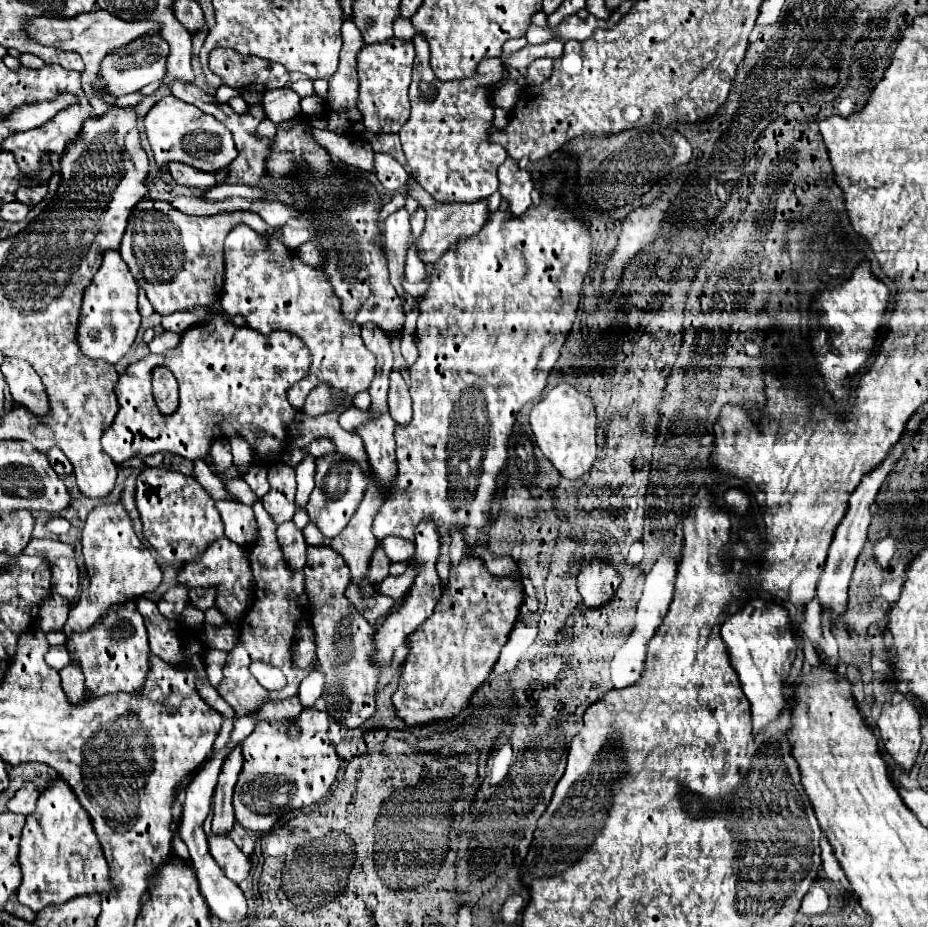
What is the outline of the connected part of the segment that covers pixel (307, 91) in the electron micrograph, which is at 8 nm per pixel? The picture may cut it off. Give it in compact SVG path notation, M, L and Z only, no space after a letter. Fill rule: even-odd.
M301 79L301 81L293 83L291 89L293 89L295 93L299 93L301 97L311 97L311 95L315 95L315 91L313 91L313 81L311 81L311 79Z

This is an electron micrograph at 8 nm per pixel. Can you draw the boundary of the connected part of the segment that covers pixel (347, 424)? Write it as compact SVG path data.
M351 407L341 415L341 427L355 433L355 427L361 427L363 423L367 423L367 419L371 419L371 407L369 409L359 409L359 407Z

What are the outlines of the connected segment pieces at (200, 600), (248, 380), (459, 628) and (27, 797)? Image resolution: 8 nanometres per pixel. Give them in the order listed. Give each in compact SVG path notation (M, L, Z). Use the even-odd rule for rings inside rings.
M197 587L190 591L188 601L192 605L205 611L211 608L215 604L216 592L217 590L215 589L215 587L209 587L207 589Z
M219 313L213 319L209 319L205 325L193 327L187 333L183 333L181 343L175 349L163 355L151 353L145 359L131 363L125 369L125 373L119 375L119 381L115 385L119 411L111 427L101 437L103 451L117 465L129 457L135 457L135 455L143 457L143 455L153 455L159 451L175 453L195 461L207 455L207 449L215 439L221 439L225 435L227 437L241 435L249 443L253 453L257 453L259 457L277 457L279 453L287 451L291 445L291 439L287 437L287 425L293 421L297 413L287 401L287 389L295 385L299 379L303 379L303 375L307 375L309 365L311 365L311 353L307 351L307 345L297 335L291 335L285 331L261 335L249 327L235 327L231 321L227 321L225 313L223 315ZM159 365L167 367L179 383L181 405L171 417L161 415L153 401L151 373Z
M461 561L459 565L451 567L449 581L441 589L441 597L437 599L433 615L407 637L409 653L403 663L399 687L391 697L397 717L403 719L407 727L417 727L437 721L449 721L451 717L459 715L469 705L471 695L487 681L493 665L499 659L501 647L509 639L509 633L517 621L521 605L523 605L521 575L495 577L489 571L483 571L483 563L473 561Z
M25 783L25 787L21 787L13 799L9 799L7 807L13 813L21 813L21 815L31 815L35 811L35 801L39 797L39 789L35 789L33 783Z

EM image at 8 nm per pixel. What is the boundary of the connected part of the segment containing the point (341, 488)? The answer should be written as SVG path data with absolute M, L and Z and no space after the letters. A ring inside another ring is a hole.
M339 453L323 455L315 459L315 489L307 503L307 513L311 523L315 523L325 537L339 535L349 523L351 515L359 507L359 499L363 499L363 491L367 489L367 481L363 479L363 471L351 463L351 459L343 459Z

